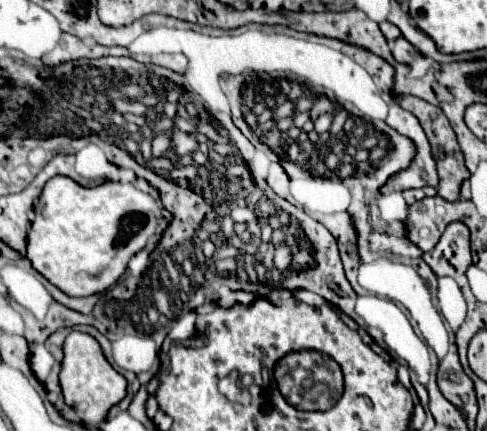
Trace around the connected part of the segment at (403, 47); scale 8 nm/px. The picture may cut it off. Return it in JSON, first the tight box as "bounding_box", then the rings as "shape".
{"bounding_box":[392,36,418,64],"shape":[[[400,36],[400,38],[396,38],[396,40],[392,42],[392,56],[394,56],[396,62],[410,64],[410,62],[414,60],[416,54],[418,54],[416,48],[414,48],[414,46],[404,38],[404,36]]]}

